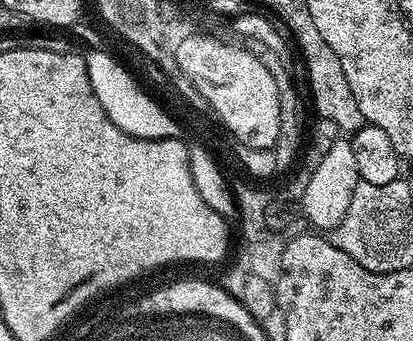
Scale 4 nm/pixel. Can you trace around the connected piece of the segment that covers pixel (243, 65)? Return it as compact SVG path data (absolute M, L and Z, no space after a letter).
M186 36L182 42L182 53L184 55L182 64L184 69L190 69L191 76L195 83L201 84L201 92L206 93L207 100L215 107L225 122L230 125L233 132L233 140L237 143L246 144L251 148L274 148L281 140L281 103L279 87L275 87L275 78L271 71L259 63L252 48L240 49L237 45L225 41L220 36L213 41L193 41Z

